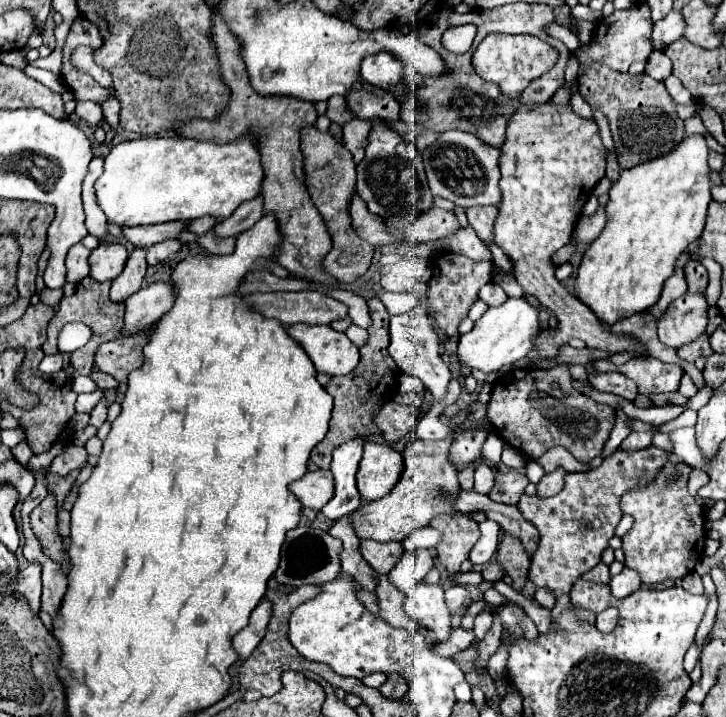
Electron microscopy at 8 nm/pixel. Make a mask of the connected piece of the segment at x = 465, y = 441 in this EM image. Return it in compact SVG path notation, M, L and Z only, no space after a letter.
M468 431L468 433L462 433L452 443L448 459L452 459L452 465L460 469L466 463L470 463L470 461L474 461L476 457L482 455L484 441L486 441L486 433L484 431L474 431L474 433Z

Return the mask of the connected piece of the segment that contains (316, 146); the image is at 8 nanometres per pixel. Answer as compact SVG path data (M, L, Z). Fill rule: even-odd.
M314 125L300 129L300 149L304 155L306 189L316 209L324 215L326 225L334 237L334 247L324 257L322 267L340 283L350 285L368 271L374 255L374 247L360 239L352 229L352 219L348 213L350 197L354 197L356 193L356 163L352 161L352 155L344 149L344 145L340 145L328 131L318 131Z

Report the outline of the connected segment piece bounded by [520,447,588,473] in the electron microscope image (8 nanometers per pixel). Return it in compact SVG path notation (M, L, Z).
M552 447L548 449L540 459L528 459L526 455L520 455L524 461L534 461L538 465L542 465L544 473L552 473L556 469L564 469L566 473L578 473L578 471L588 471L586 463L576 461L564 447Z

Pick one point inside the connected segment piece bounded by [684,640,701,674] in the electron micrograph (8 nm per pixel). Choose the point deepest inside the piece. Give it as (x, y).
(692, 656)

